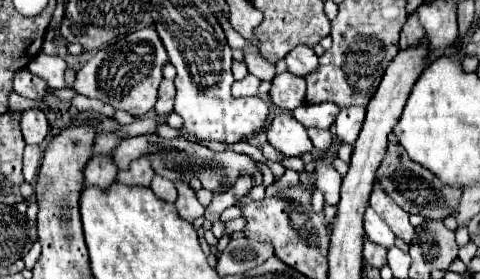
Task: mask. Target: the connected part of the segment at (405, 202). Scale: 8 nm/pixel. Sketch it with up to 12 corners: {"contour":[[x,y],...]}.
{"contour":[[394,138],[376,180],[408,214],[444,220],[462,188],[412,162]]}

